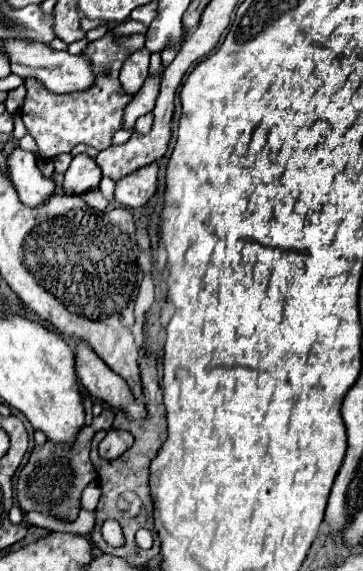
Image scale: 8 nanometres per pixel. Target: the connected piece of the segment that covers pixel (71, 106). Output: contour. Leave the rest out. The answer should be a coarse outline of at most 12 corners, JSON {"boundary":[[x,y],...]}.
{"boundary":[[144,34],[86,46],[94,84],[72,94],[26,80],[22,120],[38,160],[106,150],[130,102],[118,74]]}

